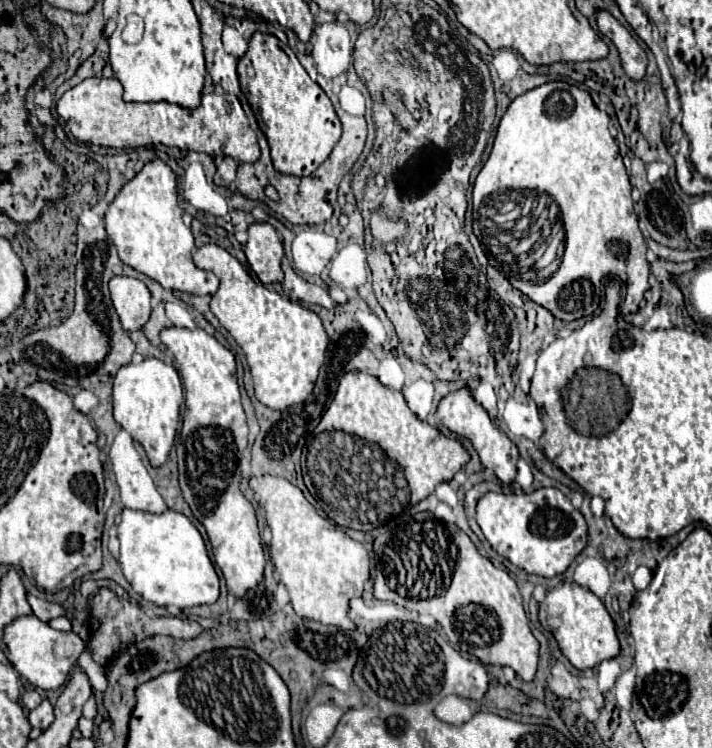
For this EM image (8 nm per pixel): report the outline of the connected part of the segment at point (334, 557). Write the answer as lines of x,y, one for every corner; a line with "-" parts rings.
263,475
253,477
249,485
265,507
267,525
273,535
269,543
271,561
273,565
277,563
279,581
287,587
295,613
323,625
353,629
355,625
347,617
349,599
359,597
369,579
369,555
365,547
347,537
329,519
323,519
301,489
287,479

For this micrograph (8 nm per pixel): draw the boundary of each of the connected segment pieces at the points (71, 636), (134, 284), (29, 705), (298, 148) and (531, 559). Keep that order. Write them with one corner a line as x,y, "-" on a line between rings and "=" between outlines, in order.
33,615
17,617
13,623
9,623
3,629
3,643
5,643
5,657
15,667
15,671
21,677
25,677
33,687
43,689
43,691
59,689
65,683
77,657
85,651
85,643
79,635
75,635
73,631
69,633
55,631
=
117,275
109,281
111,301
121,319
125,331
139,331
149,321
151,305
149,305
149,289
143,281
=
29,689
29,691
25,691
23,693
23,707
25,709
35,709
39,703
43,701
43,697
41,697
41,693
39,691
35,691
35,689
=
253,33
253,37
249,39
247,53
239,59
237,73
241,81
241,91
245,93
257,117
257,123
269,141
275,169
283,175
297,175
297,177
311,175
329,157
329,153
333,151
335,143
341,137
339,117
325,91
307,75
299,59
291,51
285,51
281,41
269,33
=
543,487
529,495
515,493
487,493
477,503
477,523
493,547
501,557
509,559
515,567
525,569
528,574
541,577
555,577
567,571
571,561
585,549
587,545
587,523
579,509
571,505
571,501
555,487

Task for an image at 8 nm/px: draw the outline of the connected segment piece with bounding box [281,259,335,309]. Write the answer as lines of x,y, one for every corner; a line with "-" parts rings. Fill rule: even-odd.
287,259
281,261
281,267
283,267
283,273
285,273
285,279
283,279
283,293
293,299
293,301
299,301
299,303
317,303
325,309
333,309
335,307
335,301
329,297
327,289
321,289
313,283
307,283
305,279
301,279
289,265

